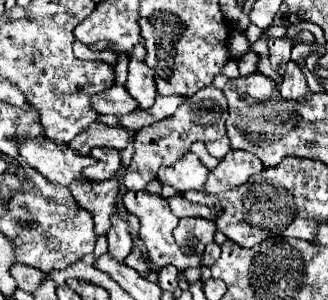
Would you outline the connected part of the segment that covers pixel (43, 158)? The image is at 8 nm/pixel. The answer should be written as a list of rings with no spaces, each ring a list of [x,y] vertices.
[[[18,138],[18,152],[28,160],[32,168],[44,174],[50,182],[68,186],[74,180],[86,180],[82,176],[82,168],[94,164],[92,156],[78,156],[68,144],[54,144],[44,138]]]

